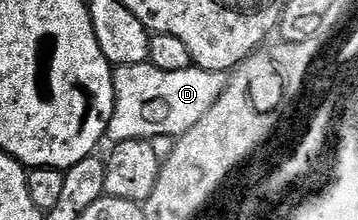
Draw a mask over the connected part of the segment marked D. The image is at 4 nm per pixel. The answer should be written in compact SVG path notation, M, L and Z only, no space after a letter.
M150 62L132 66L116 66L113 70L115 76L115 107L111 123L107 126L106 137L112 143L125 140L148 140L157 136L173 136L178 139L188 134L197 123L217 104L229 85L228 75L217 70L200 70L192 64L185 72L161 72L161 68L153 68Z

